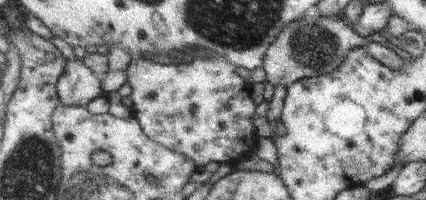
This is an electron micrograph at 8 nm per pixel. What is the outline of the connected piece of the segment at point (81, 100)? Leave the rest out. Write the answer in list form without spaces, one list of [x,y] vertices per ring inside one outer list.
[[[82,60],[67,61],[67,71],[58,84],[61,104],[86,107],[104,94],[101,81],[102,76],[90,70]]]

